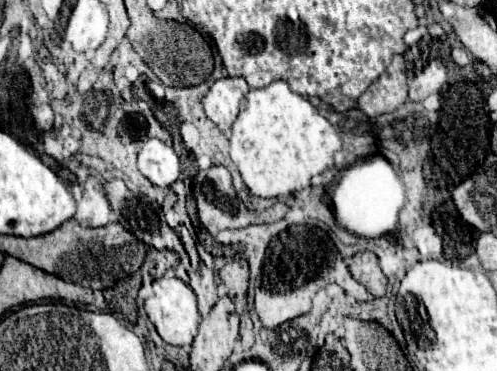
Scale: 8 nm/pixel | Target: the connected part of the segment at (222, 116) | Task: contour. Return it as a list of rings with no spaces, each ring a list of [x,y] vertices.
[[[221,78],[203,96],[205,116],[217,124],[223,134],[229,134],[231,124],[237,118],[239,102],[249,92],[249,86],[243,78]]]

